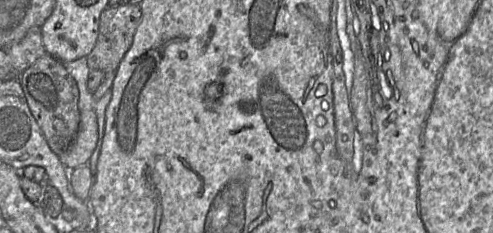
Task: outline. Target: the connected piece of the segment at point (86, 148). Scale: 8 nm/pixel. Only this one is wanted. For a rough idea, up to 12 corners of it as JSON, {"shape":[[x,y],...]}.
{"shape":[[94,110],[80,111],[74,142],[58,155],[67,169],[88,165],[98,139]]}

